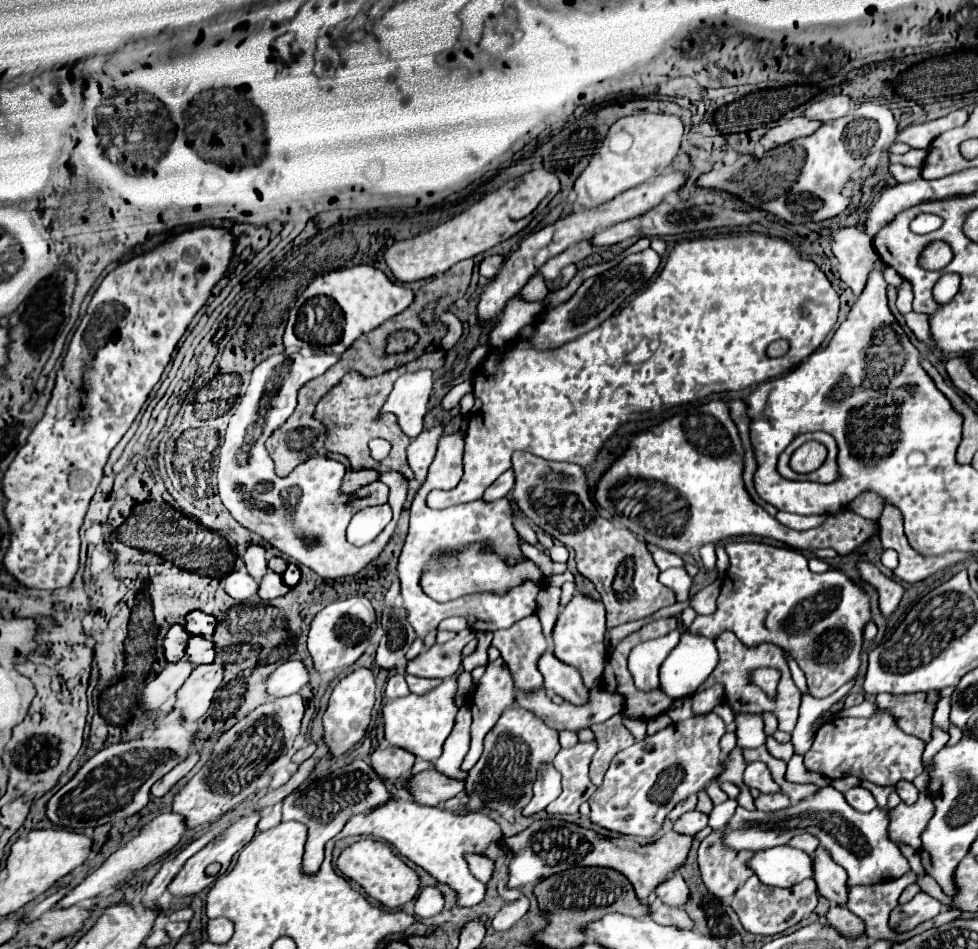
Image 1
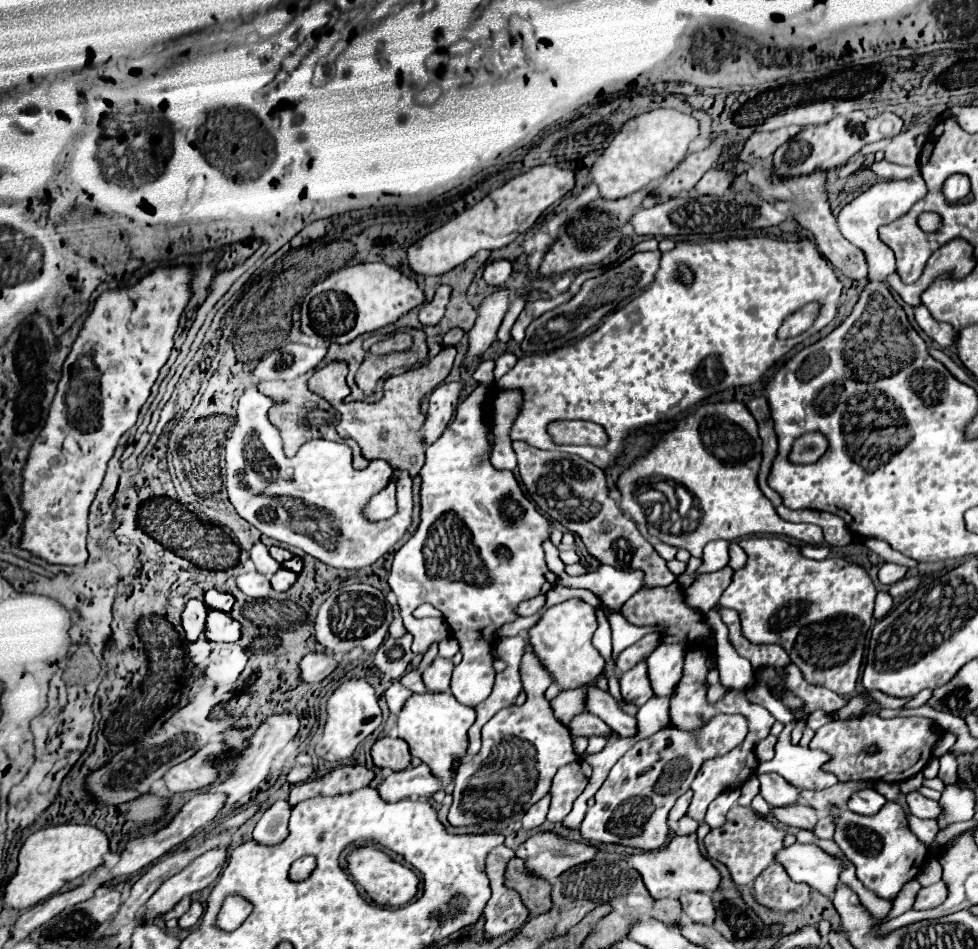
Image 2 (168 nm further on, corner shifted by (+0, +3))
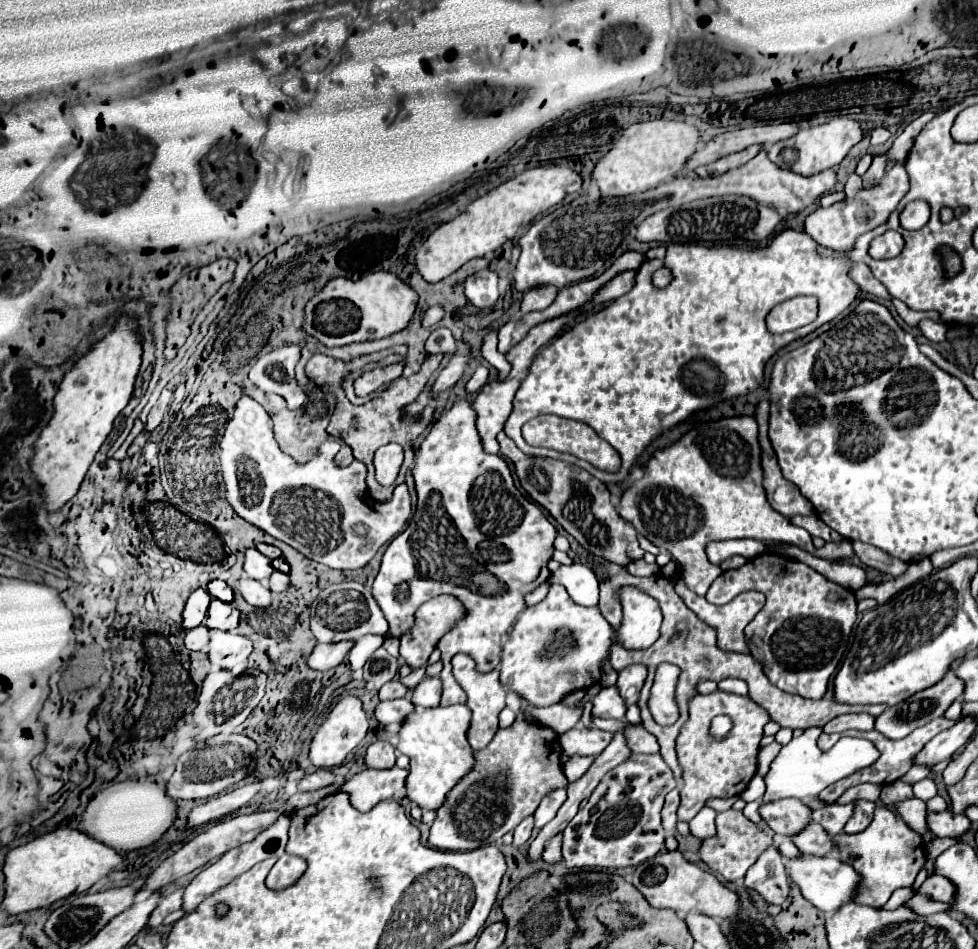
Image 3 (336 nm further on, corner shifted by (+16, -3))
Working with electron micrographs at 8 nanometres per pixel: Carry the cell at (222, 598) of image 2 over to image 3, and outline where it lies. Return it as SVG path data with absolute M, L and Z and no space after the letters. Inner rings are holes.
M212 580L212 582L206 586L206 590L208 590L208 594L210 594L212 598L220 598L222 602L232 602L232 598L234 598L230 586L228 586L226 582L222 582L222 580Z

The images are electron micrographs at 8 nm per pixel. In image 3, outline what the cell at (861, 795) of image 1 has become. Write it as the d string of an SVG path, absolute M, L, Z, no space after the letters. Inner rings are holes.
M856 800L856 802L854 802L854 814L852 814L852 818L846 822L844 832L846 832L846 834L862 832L862 830L872 822L872 812L874 812L874 802Z

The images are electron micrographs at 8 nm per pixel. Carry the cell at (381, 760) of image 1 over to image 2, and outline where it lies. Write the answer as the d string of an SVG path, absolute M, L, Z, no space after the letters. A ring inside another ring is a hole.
M380 738L372 746L372 758L378 768L390 768L390 770L406 770L410 766L410 750L408 744L400 738Z

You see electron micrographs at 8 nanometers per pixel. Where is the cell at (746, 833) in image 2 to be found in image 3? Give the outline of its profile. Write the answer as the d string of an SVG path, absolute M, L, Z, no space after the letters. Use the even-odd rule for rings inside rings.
M732 808L726 812L720 812L716 816L716 828L718 828L718 832L714 836L702 840L698 856L710 870L722 874L726 882L736 882L736 880L744 878L746 870L774 842L774 830L768 830L768 826L764 826L764 822L760 822L760 824L750 822L742 812L736 812Z

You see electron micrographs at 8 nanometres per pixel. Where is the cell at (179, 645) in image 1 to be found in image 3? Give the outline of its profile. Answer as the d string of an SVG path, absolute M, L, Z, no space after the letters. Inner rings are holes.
M198 588L190 594L190 598L186 600L186 606L182 610L182 630L192 630L202 624L210 600L212 598L206 592L206 588Z

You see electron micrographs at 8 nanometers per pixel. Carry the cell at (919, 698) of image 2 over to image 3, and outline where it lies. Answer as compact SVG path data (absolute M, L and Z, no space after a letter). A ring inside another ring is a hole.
M844 714L844 716L838 716L834 720L830 720L826 726L824 726L824 732L844 732L844 730L859 730L870 731L874 728L874 716L870 714Z

